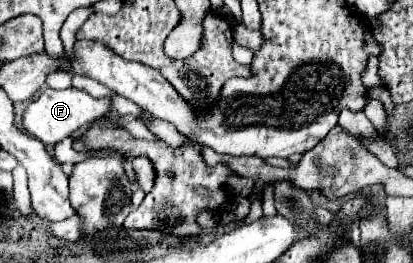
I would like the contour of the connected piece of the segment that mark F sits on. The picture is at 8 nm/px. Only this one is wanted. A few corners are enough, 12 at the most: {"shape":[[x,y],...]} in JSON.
{"shape":[[47,88],[27,106],[23,126],[57,144],[111,112],[111,96]]}

